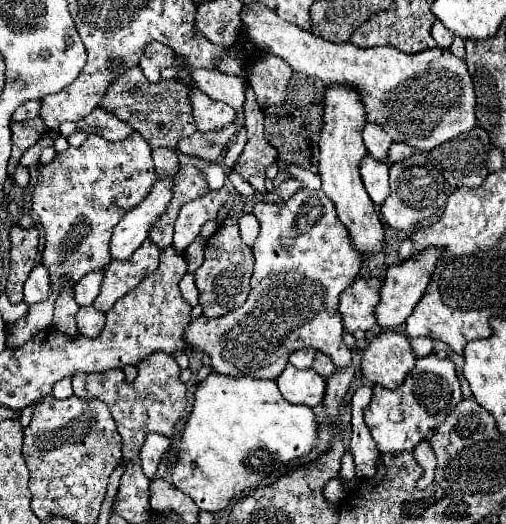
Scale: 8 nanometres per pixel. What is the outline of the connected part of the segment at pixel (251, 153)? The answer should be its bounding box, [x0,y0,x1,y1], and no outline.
[233,87,277,195]

